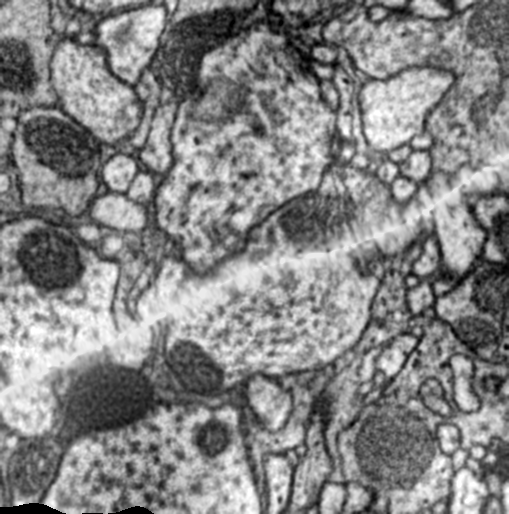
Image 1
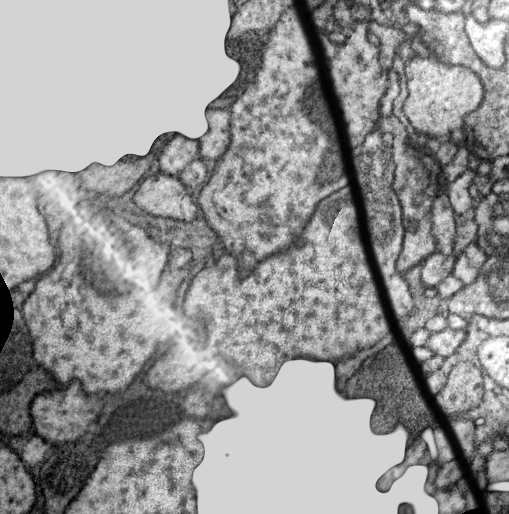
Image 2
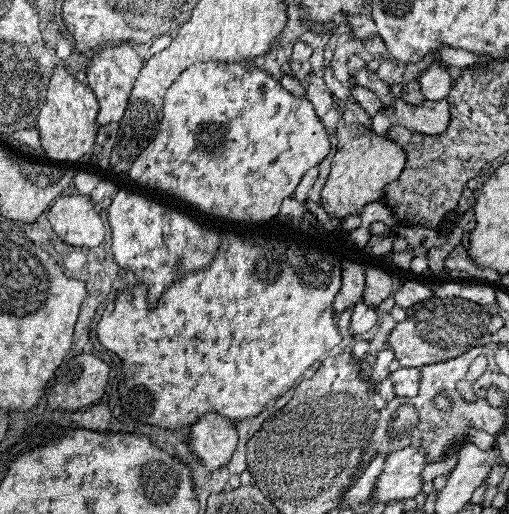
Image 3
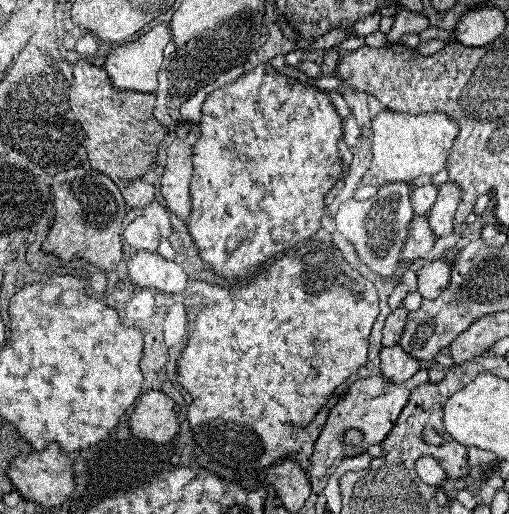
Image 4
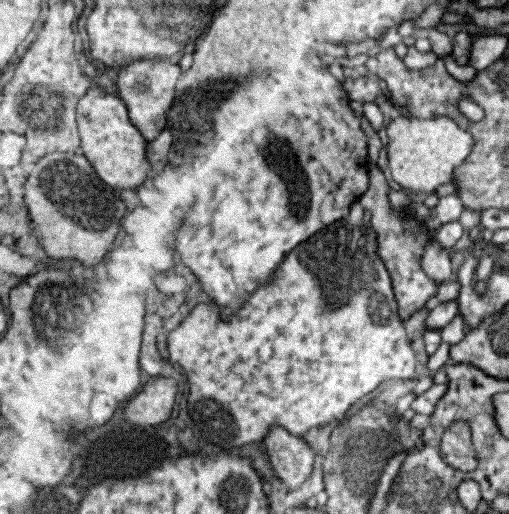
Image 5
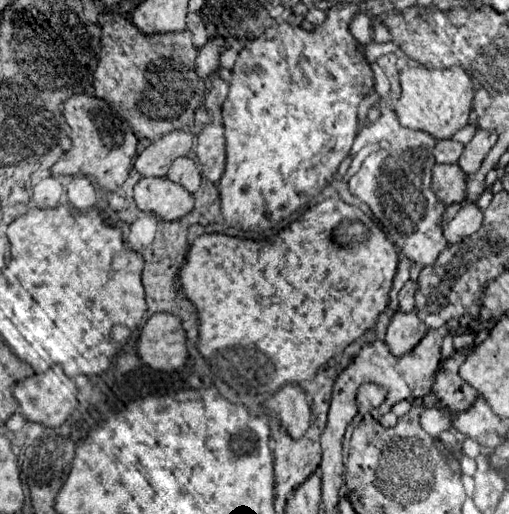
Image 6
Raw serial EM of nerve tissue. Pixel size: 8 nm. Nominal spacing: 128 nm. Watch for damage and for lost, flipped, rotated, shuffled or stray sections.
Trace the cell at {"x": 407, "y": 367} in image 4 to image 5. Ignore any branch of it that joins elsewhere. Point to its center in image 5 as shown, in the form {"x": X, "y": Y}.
{"x": 457, "y": 329}

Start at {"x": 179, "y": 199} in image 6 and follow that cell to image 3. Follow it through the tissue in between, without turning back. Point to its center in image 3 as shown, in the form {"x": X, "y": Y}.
{"x": 74, "y": 217}

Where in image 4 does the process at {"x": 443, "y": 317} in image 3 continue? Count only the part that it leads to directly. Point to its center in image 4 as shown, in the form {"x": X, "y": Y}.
{"x": 480, "y": 337}

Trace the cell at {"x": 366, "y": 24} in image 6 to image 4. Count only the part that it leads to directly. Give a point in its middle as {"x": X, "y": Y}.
{"x": 331, "y": 59}

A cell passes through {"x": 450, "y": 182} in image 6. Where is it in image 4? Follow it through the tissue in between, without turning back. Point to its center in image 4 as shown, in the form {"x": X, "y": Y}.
{"x": 420, "y": 242}

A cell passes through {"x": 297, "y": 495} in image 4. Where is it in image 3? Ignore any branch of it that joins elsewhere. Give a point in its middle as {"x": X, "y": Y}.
{"x": 213, "y": 439}

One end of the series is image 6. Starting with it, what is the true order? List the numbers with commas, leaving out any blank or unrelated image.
6, 4, 1, 5, 2, 3

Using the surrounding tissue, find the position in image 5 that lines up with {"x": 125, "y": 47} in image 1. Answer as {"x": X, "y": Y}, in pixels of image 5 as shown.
{"x": 144, "y": 98}

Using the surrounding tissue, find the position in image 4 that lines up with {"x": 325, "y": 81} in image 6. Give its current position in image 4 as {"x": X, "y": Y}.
{"x": 303, "y": 125}

